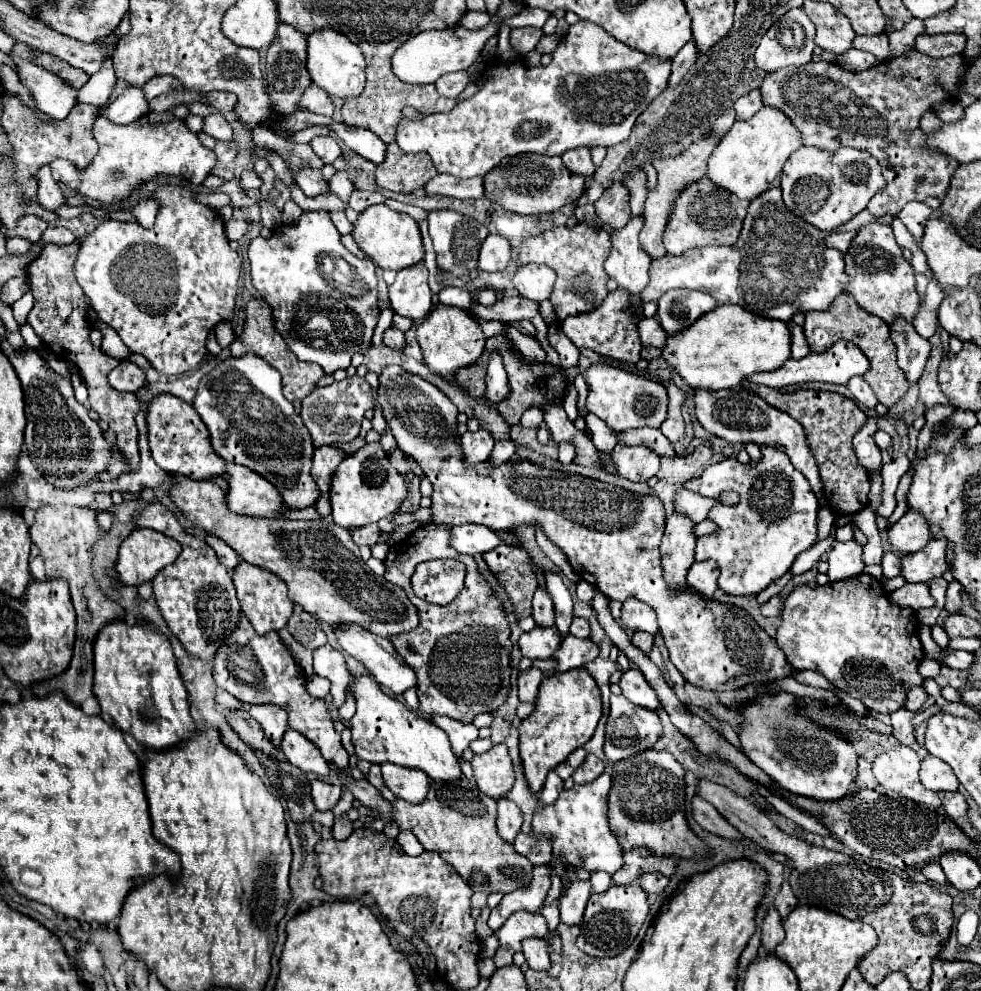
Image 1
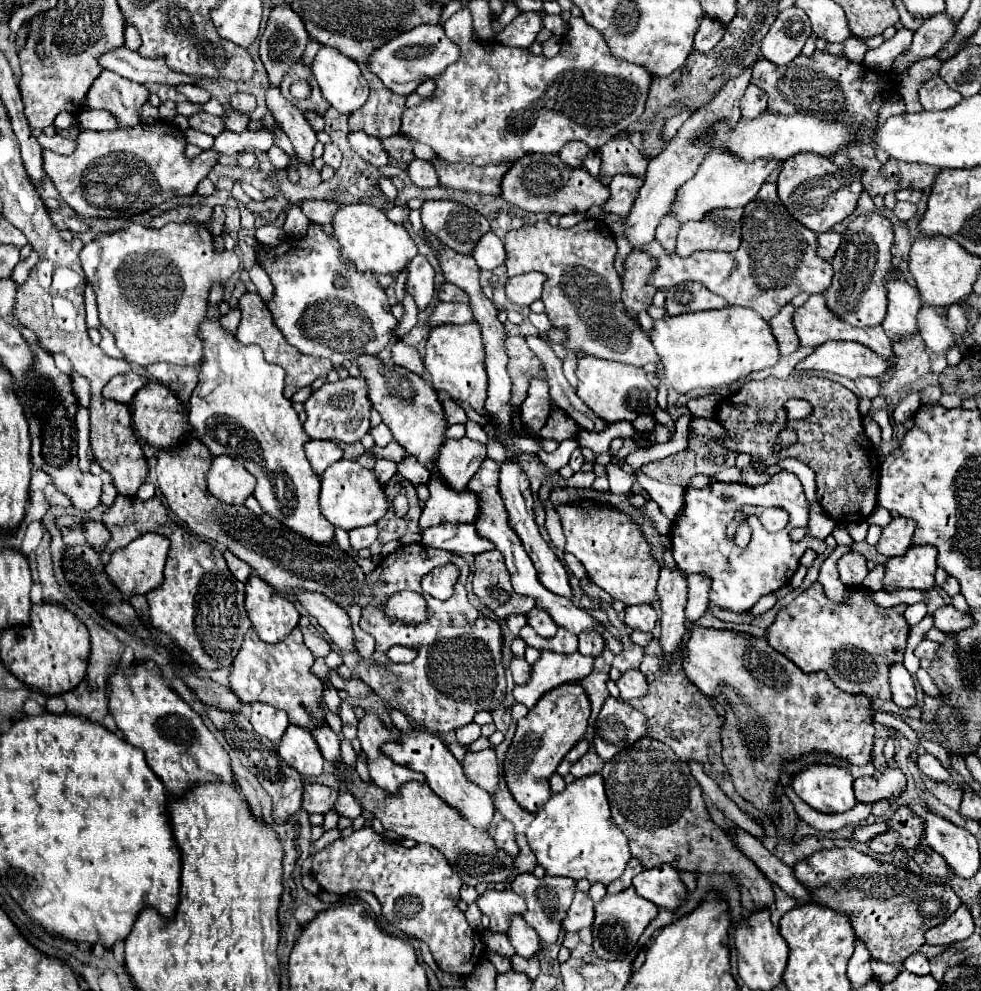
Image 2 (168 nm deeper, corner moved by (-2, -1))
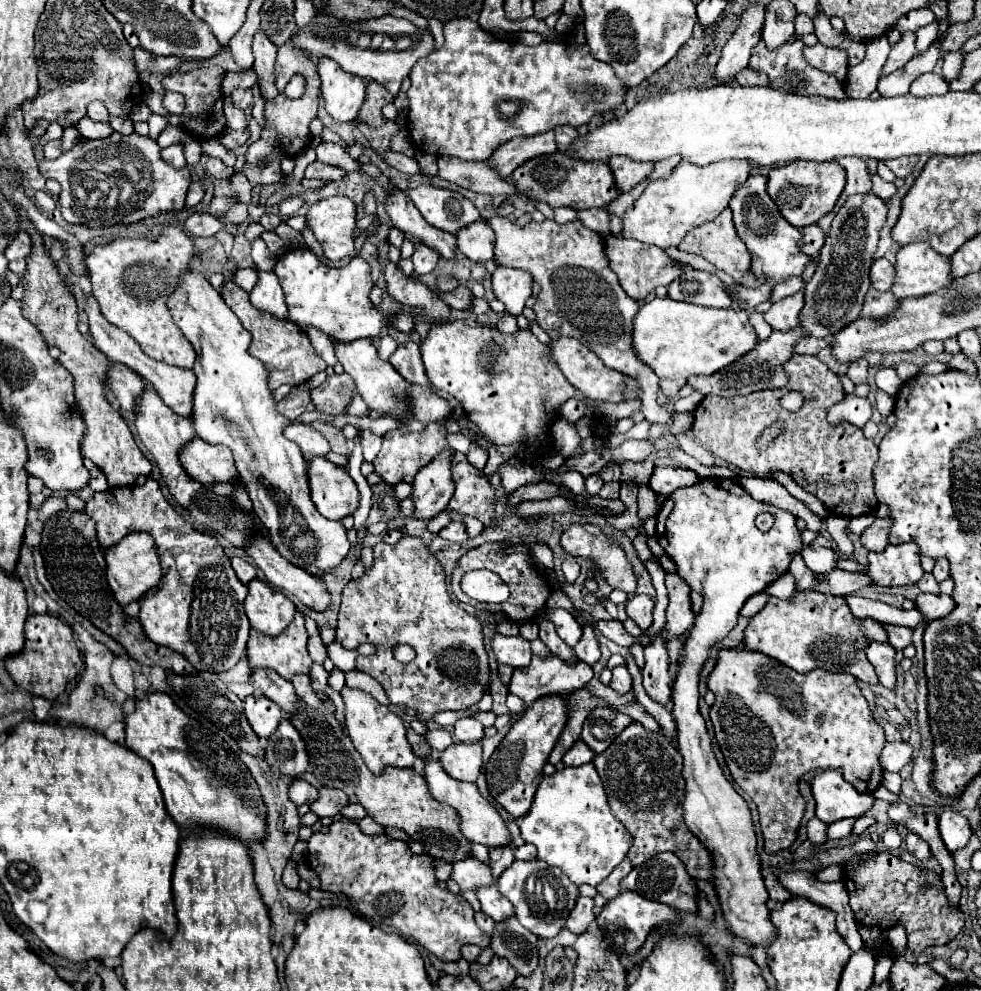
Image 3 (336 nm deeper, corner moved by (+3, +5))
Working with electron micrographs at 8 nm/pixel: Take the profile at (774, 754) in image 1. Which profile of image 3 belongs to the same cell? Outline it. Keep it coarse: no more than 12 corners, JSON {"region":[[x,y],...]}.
{"region":[[838,771],[812,781],[824,823],[862,817],[872,793],[858,793]]}

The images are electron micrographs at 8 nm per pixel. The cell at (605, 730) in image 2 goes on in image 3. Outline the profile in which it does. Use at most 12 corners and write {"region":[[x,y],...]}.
{"region":[[598,707],[580,739],[602,753],[630,725],[624,713]]}

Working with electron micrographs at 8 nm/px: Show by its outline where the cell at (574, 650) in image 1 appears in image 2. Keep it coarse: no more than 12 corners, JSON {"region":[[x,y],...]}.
{"region":[[541,653],[531,681],[513,697],[533,707],[541,695],[593,671],[593,655]]}

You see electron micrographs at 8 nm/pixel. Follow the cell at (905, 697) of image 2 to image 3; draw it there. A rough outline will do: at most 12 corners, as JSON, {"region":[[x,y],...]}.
{"region":[[866,641],[866,657],[884,687],[896,685],[894,647]]}

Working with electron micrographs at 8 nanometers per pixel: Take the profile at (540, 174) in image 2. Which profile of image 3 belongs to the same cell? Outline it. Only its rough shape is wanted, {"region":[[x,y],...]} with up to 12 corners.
{"region":[[564,153],[526,161],[510,181],[552,209],[620,195],[606,161]]}

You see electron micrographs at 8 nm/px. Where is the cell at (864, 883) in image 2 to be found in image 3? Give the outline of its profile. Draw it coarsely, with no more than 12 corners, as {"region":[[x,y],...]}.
{"region":[[888,851],[844,863],[856,921],[902,925],[914,953],[952,941],[964,913],[940,875]]}

